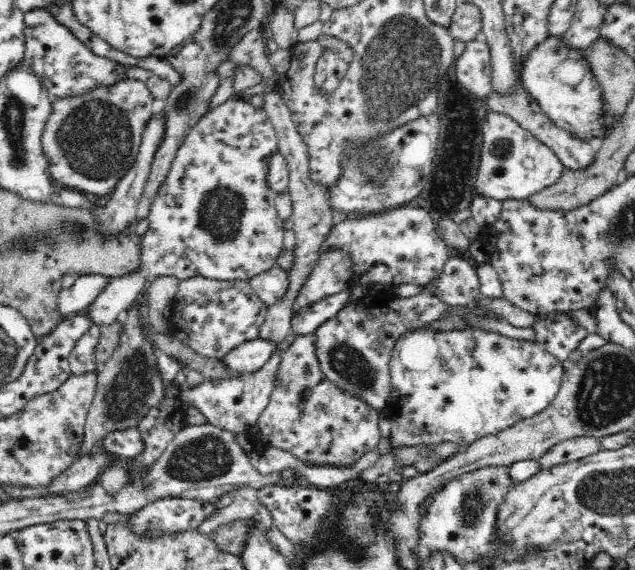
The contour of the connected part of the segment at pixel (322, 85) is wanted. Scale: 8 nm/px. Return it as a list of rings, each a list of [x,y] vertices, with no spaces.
[[[321,35],[317,42],[326,49],[318,59],[314,85],[324,97],[339,89],[354,56],[354,49],[338,37]]]

